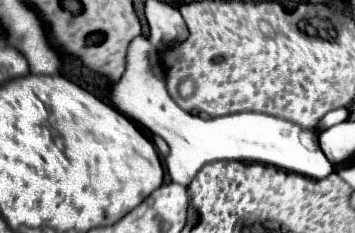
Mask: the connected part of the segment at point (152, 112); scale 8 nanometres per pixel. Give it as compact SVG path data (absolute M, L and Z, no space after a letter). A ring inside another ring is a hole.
M138 36L131 41L126 57L125 72L109 92L109 100L123 110L123 114L141 122L153 134L161 136L171 152L165 158L171 180L183 186L189 186L193 176L207 164L215 160L239 160L239 162L259 162L271 164L295 174L307 174L314 179L323 179L333 171L332 163L317 148L317 134L323 128L333 126L335 110L327 112L319 124L311 130L297 128L293 122L259 114L259 112L239 112L221 118L203 120L181 110L169 96L165 88L165 72L159 66L157 48L149 38Z

